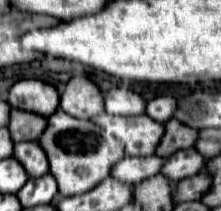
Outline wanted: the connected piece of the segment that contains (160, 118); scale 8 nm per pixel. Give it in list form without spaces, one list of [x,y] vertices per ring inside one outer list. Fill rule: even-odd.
[[[156,97],[146,103],[146,115],[158,123],[166,123],[166,119],[172,117],[174,107],[176,107],[176,101],[172,97]]]

